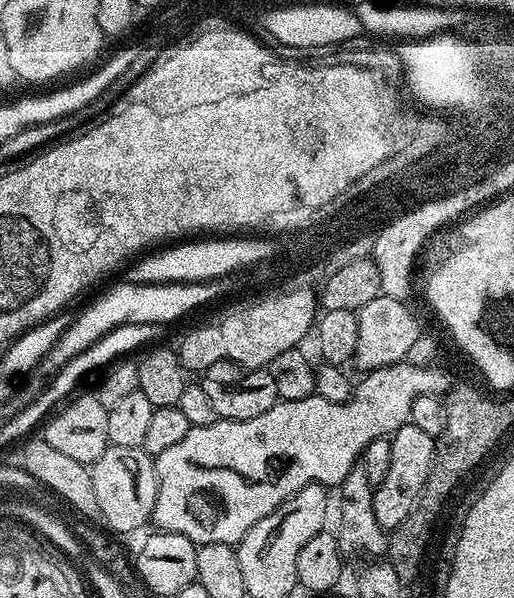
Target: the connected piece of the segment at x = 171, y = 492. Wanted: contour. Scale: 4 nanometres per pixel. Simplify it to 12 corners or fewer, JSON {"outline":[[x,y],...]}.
{"outline":[[437,365],[368,372],[218,418],[155,456],[152,526],[240,543],[308,483],[451,387]]}

